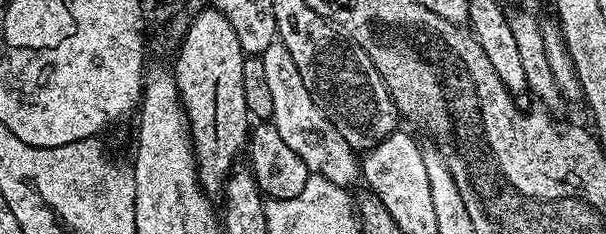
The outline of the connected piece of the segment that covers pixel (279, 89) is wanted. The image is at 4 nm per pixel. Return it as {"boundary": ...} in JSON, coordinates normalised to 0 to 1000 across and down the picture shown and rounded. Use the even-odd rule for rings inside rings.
{"boundary":[[[455,171],[437,209],[429,244],[436,274],[437,325],[441,325],[441,372],[447,385],[450,496],[446,517],[467,590],[469,615],[474,615],[475,632],[482,637],[482,650],[488,654],[495,684],[500,684],[513,744],[535,752],[538,769],[548,774],[548,786],[554,786],[558,799],[583,799],[581,786],[596,765],[592,662],[515,427],[507,363],[497,338],[495,308],[490,303],[488,274],[483,269],[482,239],[475,226],[475,205],[469,205],[465,179]]]}

